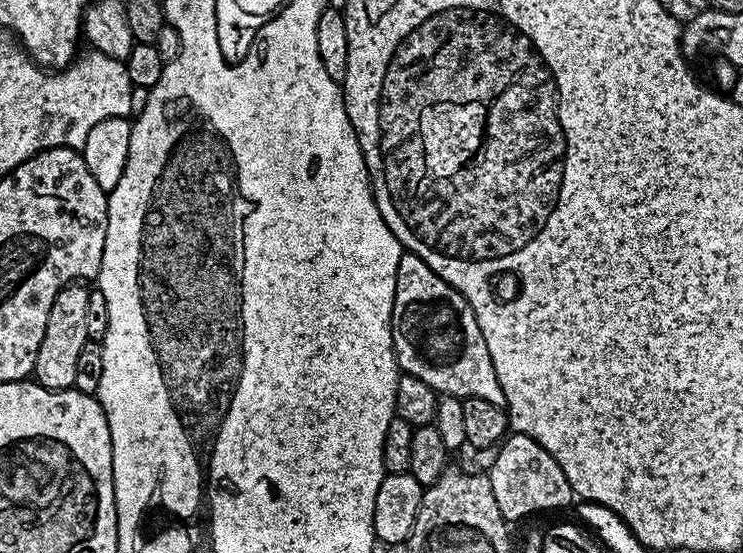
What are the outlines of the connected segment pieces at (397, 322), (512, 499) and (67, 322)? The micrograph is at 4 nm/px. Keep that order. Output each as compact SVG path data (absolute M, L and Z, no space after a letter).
M405 251L404 257L398 262L394 310L392 311L392 345L396 351L396 362L400 365L401 373L422 378L422 382L426 382L426 386L430 386L437 394L459 396L461 398L473 396L474 398L486 398L486 402L494 402L498 405L504 404L502 386L498 382L498 374L494 374L494 362L490 362L490 350L486 350L486 338L482 338L482 330L478 326L478 318L474 314L470 302L458 289L451 288L442 277L434 274L434 270L430 266L426 266L426 262L422 262L422 258L418 258L409 251Z
M512 434L495 449L492 469L486 472L490 490L494 490L494 502L502 510L505 521L520 520L535 512L548 512L551 508L564 508L574 493L562 466L534 438Z
M83 283L67 284L58 294L58 298L54 298L54 306L50 306L50 318L46 318L46 334L42 334L42 346L38 346L38 358L34 369L35 383L44 388L55 392L72 388L78 354L82 351L82 346L86 346L86 342L89 340L86 334L86 313L90 303L88 293L89 289Z

